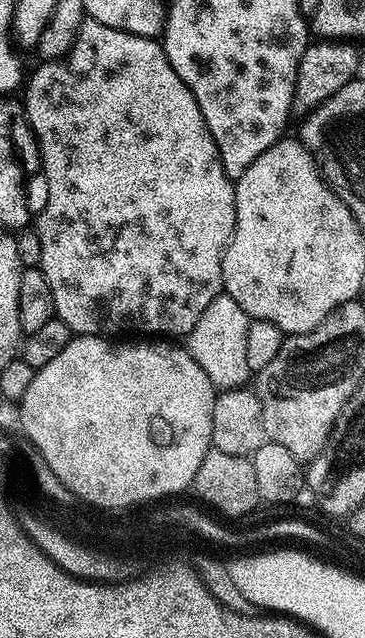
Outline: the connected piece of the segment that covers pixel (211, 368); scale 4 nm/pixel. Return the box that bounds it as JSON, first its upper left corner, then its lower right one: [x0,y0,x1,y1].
[184,292,252,390]

